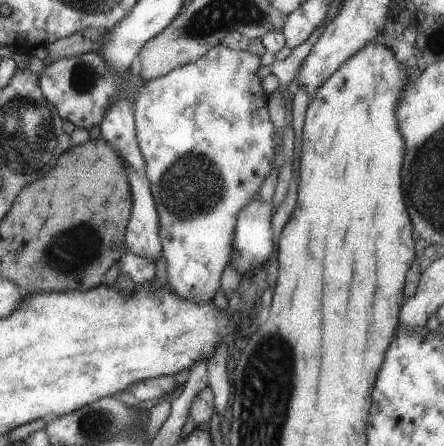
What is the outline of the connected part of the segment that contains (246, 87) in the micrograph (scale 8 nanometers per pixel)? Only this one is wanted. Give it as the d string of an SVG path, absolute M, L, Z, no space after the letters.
M218 44L193 62L174 68L171 72L151 79L136 88L133 100L135 138L142 160L144 160L146 180L150 184L150 194L159 219L161 253L166 260L166 286L180 300L191 300L194 304L208 304L214 298L216 290L220 286L220 276L228 265L230 254L232 254L232 230L234 230L236 214L248 200L258 197L260 185L273 165L274 142L272 140L274 140L275 129L267 112L267 95L262 90L260 78L256 76L256 71L260 66L259 54L253 48L249 50L229 50Z

